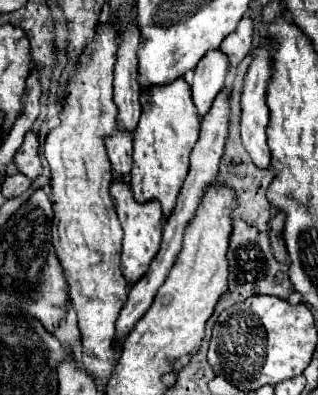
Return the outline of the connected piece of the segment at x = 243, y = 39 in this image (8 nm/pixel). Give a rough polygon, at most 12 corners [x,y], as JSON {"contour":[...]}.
{"contour":[[244,16],[238,28],[220,44],[238,66],[252,48],[252,18]]}

